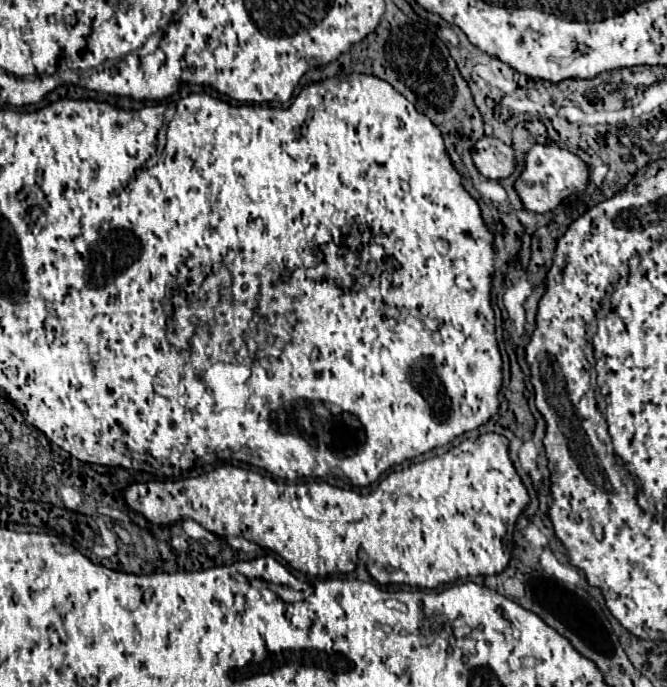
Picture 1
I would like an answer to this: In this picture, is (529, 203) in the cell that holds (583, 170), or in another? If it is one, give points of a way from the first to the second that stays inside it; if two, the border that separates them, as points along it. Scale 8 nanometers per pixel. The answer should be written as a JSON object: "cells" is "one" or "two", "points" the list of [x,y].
{"cells":"one","points":[[571,186],[551,203]]}

